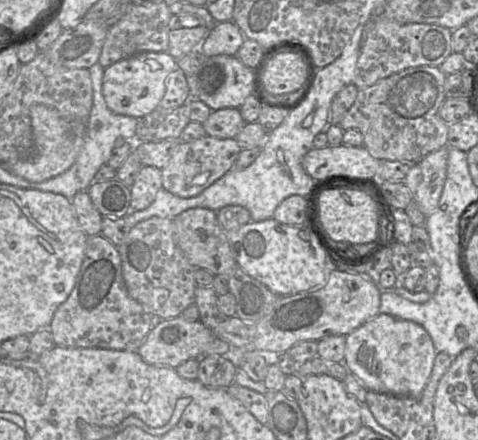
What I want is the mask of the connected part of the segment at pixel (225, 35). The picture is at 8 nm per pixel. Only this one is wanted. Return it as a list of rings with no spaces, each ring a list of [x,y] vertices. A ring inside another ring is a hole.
[[[231,20],[216,23],[199,46],[205,57],[215,55],[235,56],[244,42],[244,34]]]

